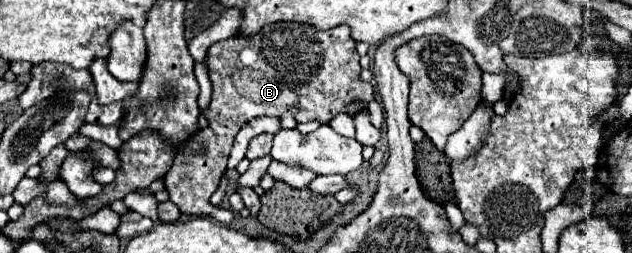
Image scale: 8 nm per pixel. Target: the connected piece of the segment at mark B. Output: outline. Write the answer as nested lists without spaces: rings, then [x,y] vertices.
[[[272,23],[264,25],[256,35],[236,35],[224,41],[214,43],[208,49],[208,71],[212,81],[212,101],[202,111],[202,115],[208,119],[208,127],[202,129],[202,133],[196,133],[192,137],[196,143],[204,145],[204,151],[196,153],[194,149],[184,147],[176,153],[174,165],[164,177],[166,191],[170,193],[170,201],[178,205],[178,209],[184,215],[205,215],[215,220],[229,224],[234,219],[234,213],[223,208],[216,208],[210,203],[210,195],[216,191],[222,173],[227,170],[227,161],[230,155],[230,147],[234,143],[236,133],[254,117],[272,115],[280,117],[290,109],[290,105],[298,105],[296,121],[320,121],[330,123],[340,111],[348,115],[356,115],[358,111],[364,111],[368,103],[374,99],[374,87],[360,79],[360,55],[356,53],[356,43],[350,37],[348,25],[340,25],[328,31],[318,31],[310,25],[300,23]]]

